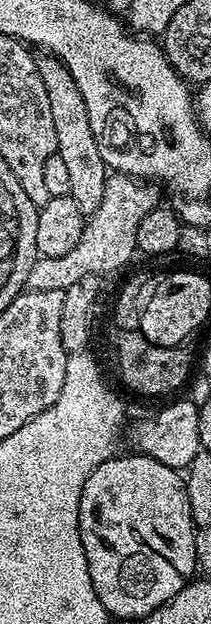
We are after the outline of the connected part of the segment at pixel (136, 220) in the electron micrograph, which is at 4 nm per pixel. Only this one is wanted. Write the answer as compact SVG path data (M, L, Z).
M110 174L105 180L103 201L99 201L99 209L95 209L95 213L85 220L79 245L75 245L75 249L63 257L38 258L31 265L31 273L27 273L26 288L30 291L66 291L83 277L106 277L112 271L127 266L133 255L138 254L139 224L143 217L147 217L147 213L151 213L151 209L159 206L156 189L152 182L135 179L131 175Z

